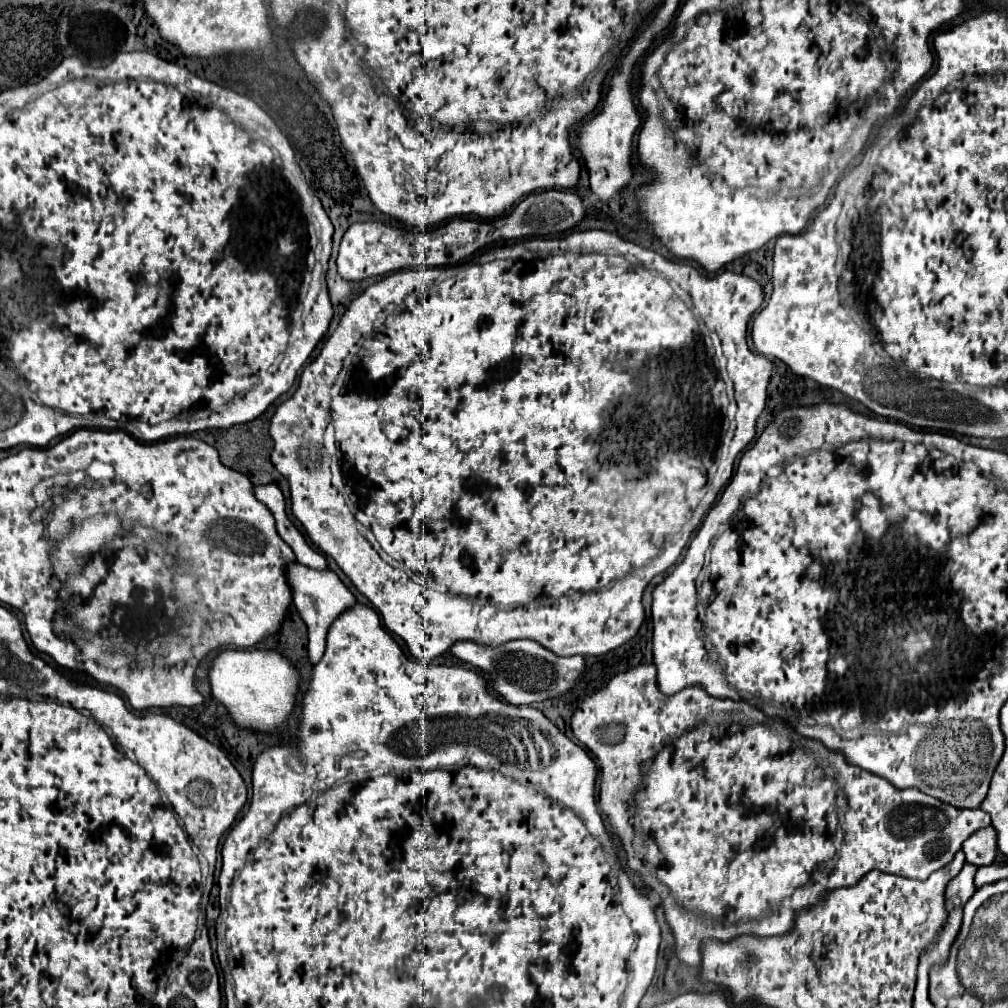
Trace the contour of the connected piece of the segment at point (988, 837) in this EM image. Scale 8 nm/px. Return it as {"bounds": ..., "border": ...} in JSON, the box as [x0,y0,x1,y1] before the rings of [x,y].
{"bounds":[962,827,998,867],"border":[[[986,827],[982,831],[976,831],[972,839],[964,841],[962,851],[966,853],[966,861],[980,867],[980,865],[990,865],[996,857],[998,843],[996,843],[996,829]]]}

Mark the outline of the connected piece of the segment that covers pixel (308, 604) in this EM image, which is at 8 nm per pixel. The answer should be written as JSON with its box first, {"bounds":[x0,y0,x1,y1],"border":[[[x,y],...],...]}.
{"bounds":[284,561,356,665],"border":[[[292,561],[292,563],[286,565],[284,573],[286,573],[286,581],[288,581],[290,591],[292,591],[292,601],[294,601],[298,613],[302,615],[302,619],[304,619],[304,623],[308,627],[308,655],[310,655],[310,661],[316,665],[324,655],[328,627],[336,619],[336,615],[340,615],[350,605],[354,605],[356,599],[350,593],[350,589],[338,579],[338,575],[334,571],[330,571],[330,569],[316,571],[312,567],[304,567],[298,561]]]}

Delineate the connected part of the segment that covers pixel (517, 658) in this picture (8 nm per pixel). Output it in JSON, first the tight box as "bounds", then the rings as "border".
{"bounds":[452,641,584,705],"border":[[[458,641],[452,645],[452,655],[484,671],[490,677],[492,691],[512,705],[532,705],[566,693],[576,685],[584,671],[584,657],[558,657],[536,641],[508,641],[500,647],[482,647],[472,641]]]}

